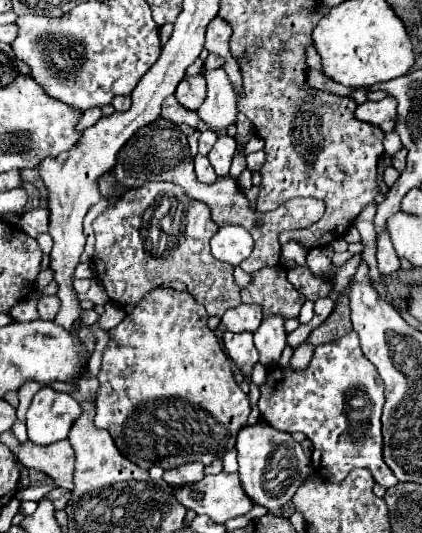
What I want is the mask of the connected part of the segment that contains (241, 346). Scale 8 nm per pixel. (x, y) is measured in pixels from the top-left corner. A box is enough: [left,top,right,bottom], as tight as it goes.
[222,331,258,385]

